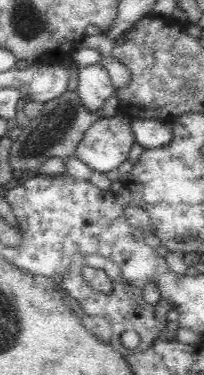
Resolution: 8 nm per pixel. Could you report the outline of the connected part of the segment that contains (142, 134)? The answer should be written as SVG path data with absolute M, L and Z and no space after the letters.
M135 119L131 121L133 139L142 148L157 148L169 144L173 138L171 122L156 119Z

